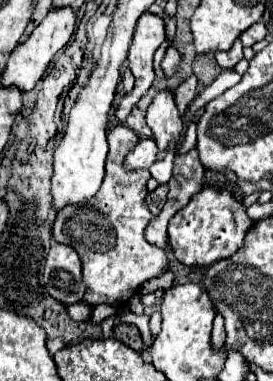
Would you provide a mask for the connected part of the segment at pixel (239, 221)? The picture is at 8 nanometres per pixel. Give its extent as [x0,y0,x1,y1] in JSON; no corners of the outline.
[167,186,251,268]

